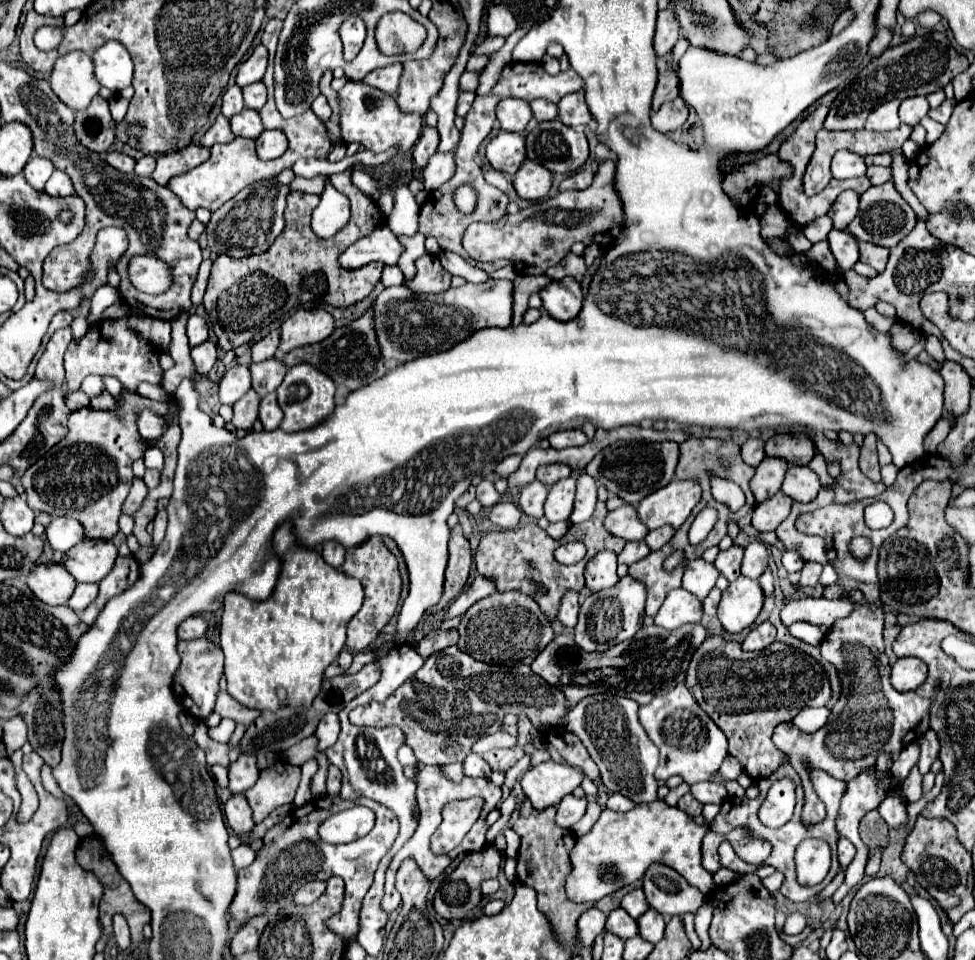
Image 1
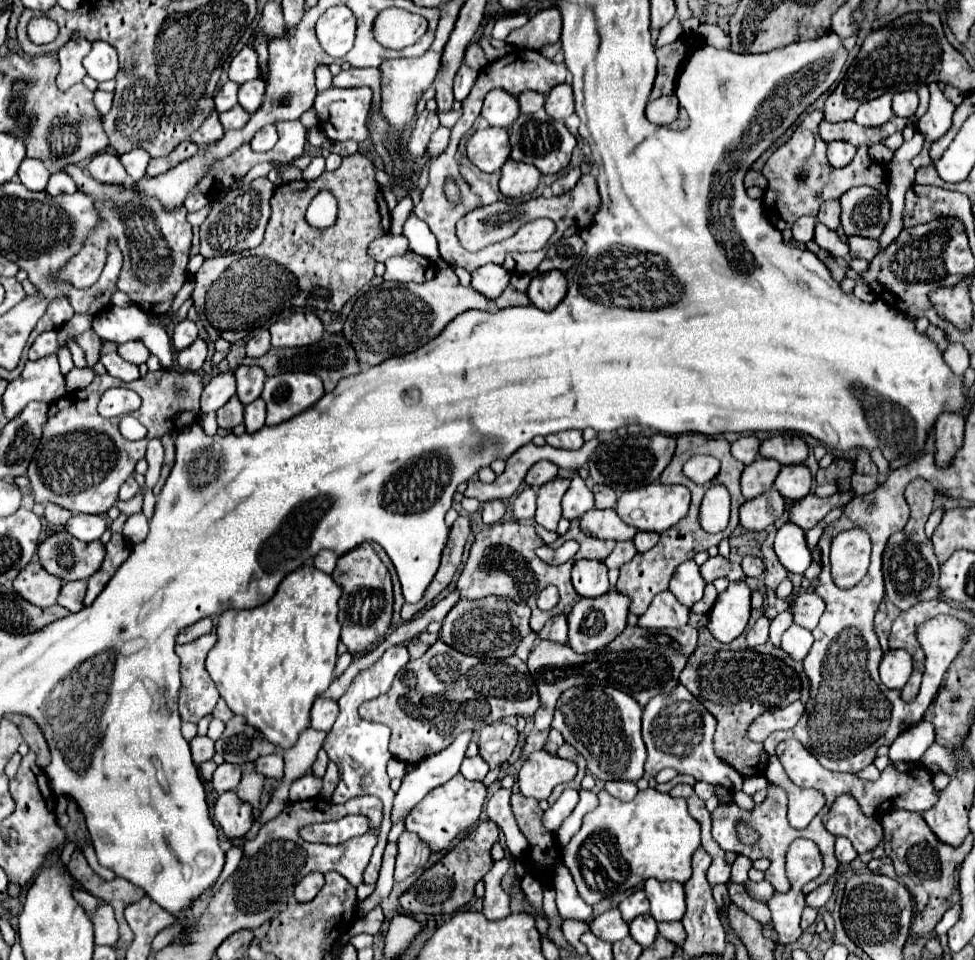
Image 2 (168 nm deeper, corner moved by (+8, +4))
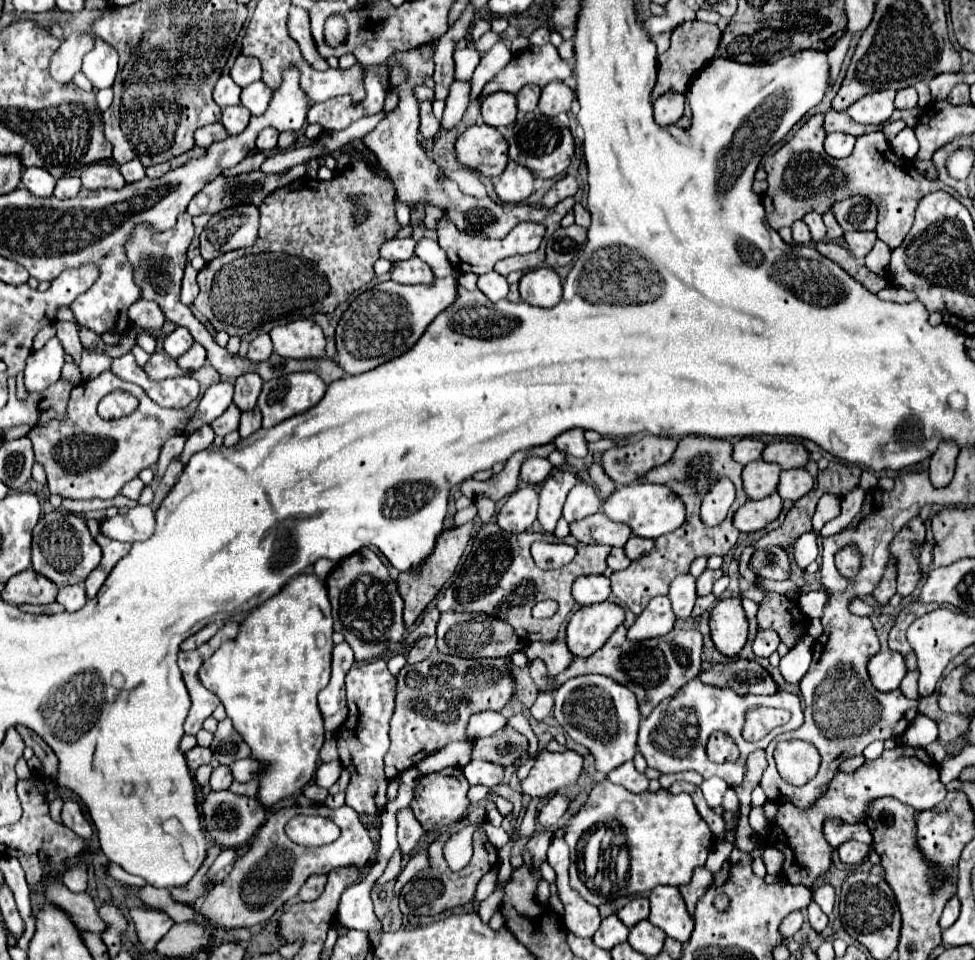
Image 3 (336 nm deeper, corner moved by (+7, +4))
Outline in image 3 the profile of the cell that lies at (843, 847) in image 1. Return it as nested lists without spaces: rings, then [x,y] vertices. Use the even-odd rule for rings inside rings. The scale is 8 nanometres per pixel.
[[[847,841],[837,849],[839,859],[847,865],[861,863],[869,851],[871,851],[871,845],[865,845],[865,843],[859,843],[859,841]]]

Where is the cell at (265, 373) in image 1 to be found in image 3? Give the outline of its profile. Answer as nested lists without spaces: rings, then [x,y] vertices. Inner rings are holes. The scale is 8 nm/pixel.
[[[255,373],[249,375],[241,375],[235,381],[235,399],[233,403],[241,409],[241,411],[249,411],[257,405],[257,397],[261,393],[261,377]]]

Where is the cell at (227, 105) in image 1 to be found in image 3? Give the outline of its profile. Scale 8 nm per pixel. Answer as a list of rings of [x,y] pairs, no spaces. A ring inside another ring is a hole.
[[[229,75],[227,77],[219,77],[219,81],[215,83],[215,89],[213,89],[213,101],[219,107],[237,105],[239,103],[239,95],[241,95],[241,87],[235,85]]]

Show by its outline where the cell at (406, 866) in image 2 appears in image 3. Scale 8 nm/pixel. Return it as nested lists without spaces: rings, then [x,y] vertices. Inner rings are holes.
[[[401,809],[401,813],[397,813],[397,837],[399,837],[399,847],[405,853],[411,853],[421,841],[423,829],[421,823],[413,817],[411,809]]]

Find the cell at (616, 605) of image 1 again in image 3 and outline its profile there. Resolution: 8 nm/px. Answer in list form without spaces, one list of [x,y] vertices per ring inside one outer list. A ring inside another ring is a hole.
[[[603,601],[581,607],[567,625],[565,643],[575,657],[589,657],[605,645],[611,633],[625,621],[625,613],[617,603]]]

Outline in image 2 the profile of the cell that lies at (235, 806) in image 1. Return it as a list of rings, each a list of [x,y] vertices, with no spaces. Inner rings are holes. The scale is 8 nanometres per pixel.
[[[226,791],[214,805],[214,819],[230,839],[242,839],[252,827],[252,805],[238,799],[234,791]]]

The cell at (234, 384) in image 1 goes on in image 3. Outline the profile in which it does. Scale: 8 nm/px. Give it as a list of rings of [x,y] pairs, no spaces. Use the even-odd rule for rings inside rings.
[[[219,381],[217,385],[209,387],[203,397],[201,403],[197,407],[197,411],[193,413],[191,421],[185,427],[185,435],[195,433],[197,429],[201,429],[203,425],[209,425],[211,421],[215,421],[233,401],[233,385],[229,381]]]

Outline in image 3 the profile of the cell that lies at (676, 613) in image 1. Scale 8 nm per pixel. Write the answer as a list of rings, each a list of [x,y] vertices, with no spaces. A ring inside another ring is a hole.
[[[655,597],[645,611],[637,617],[637,621],[627,629],[629,641],[645,641],[653,637],[661,637],[673,629],[675,615],[671,611],[671,603],[667,597]]]

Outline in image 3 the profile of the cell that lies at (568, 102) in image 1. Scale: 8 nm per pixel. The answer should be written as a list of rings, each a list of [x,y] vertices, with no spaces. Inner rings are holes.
[[[551,81],[541,89],[539,111],[547,117],[555,117],[559,113],[567,113],[573,103],[573,91],[563,81]]]

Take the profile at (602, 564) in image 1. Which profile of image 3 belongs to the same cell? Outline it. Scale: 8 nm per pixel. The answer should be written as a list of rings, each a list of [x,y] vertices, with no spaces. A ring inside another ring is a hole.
[[[587,575],[587,577],[579,577],[573,583],[573,599],[579,605],[593,605],[593,603],[601,603],[609,597],[611,587],[609,587],[609,579],[603,575]]]

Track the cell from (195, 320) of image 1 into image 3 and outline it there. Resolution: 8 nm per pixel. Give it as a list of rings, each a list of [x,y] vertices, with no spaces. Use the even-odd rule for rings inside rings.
[[[177,327],[173,333],[169,333],[167,337],[165,337],[165,351],[173,357],[173,359],[177,359],[177,357],[181,357],[183,353],[187,353],[189,349],[191,349],[191,345],[193,345],[193,337],[191,337],[191,333],[189,333],[189,329],[185,329],[185,327]]]

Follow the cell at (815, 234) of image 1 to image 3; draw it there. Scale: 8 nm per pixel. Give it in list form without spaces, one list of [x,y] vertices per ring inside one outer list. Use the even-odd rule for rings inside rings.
[[[795,221],[793,227],[791,227],[791,231],[793,231],[793,241],[795,241],[797,245],[809,245],[809,243],[811,243],[809,227],[807,227],[803,221]]]

